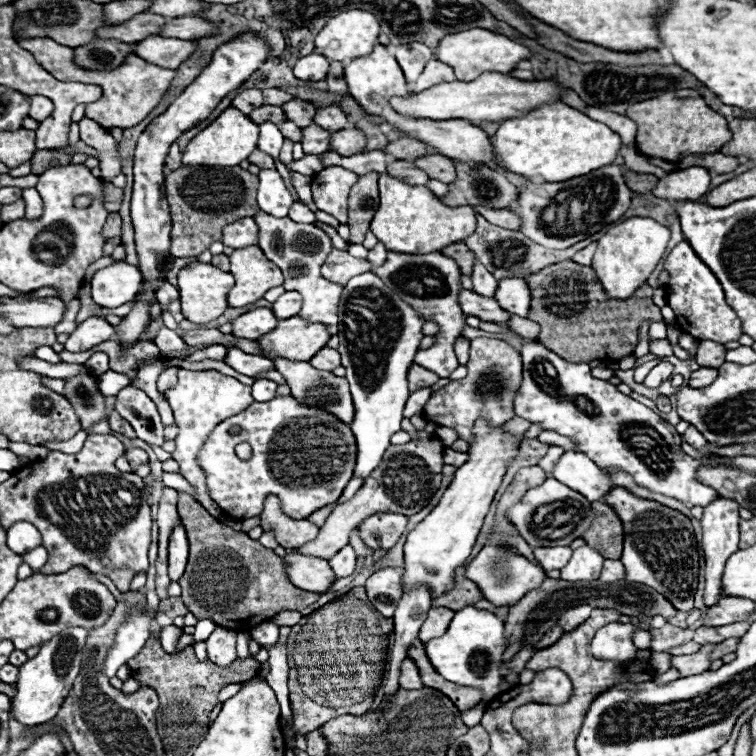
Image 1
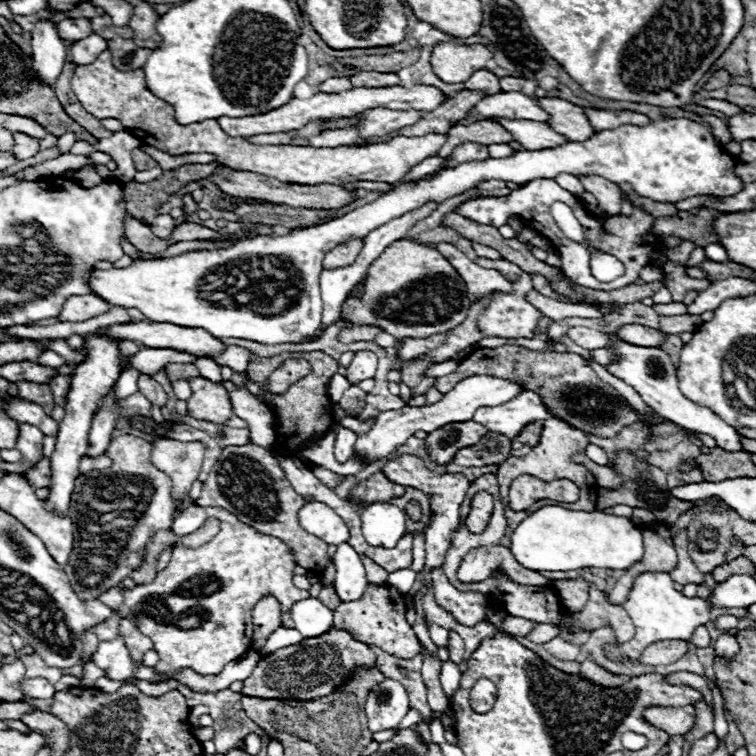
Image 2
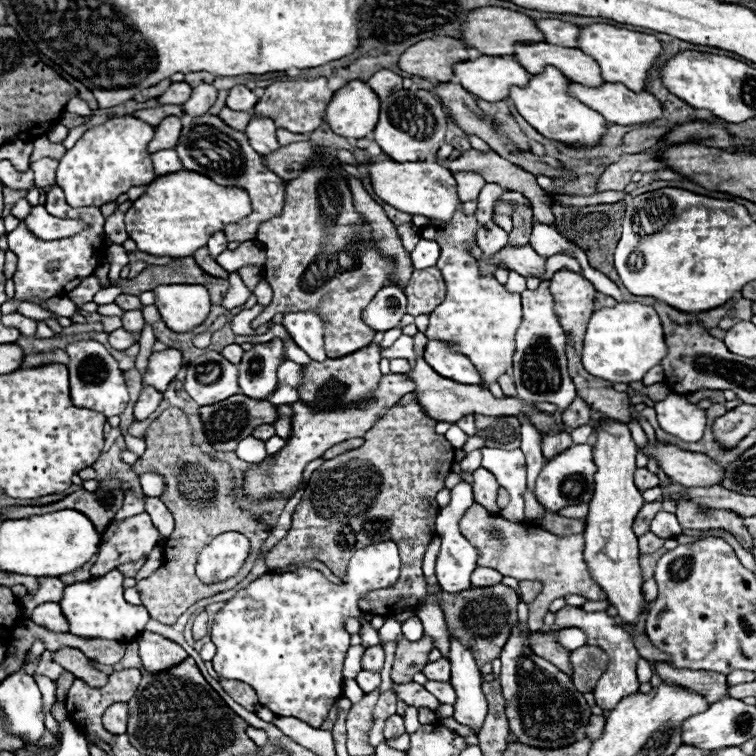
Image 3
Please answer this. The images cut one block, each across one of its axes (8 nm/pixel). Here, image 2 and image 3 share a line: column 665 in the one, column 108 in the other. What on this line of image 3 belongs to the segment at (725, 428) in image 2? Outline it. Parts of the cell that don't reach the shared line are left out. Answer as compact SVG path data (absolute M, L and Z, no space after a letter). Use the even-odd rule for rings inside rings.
M78 340L66 346L66 352L70 356L70 392L72 400L80 408L90 408L96 412L102 412L104 416L118 416L128 406L128 388L122 376L122 370L118 368L118 362L114 356L104 348L104 344L96 340Z

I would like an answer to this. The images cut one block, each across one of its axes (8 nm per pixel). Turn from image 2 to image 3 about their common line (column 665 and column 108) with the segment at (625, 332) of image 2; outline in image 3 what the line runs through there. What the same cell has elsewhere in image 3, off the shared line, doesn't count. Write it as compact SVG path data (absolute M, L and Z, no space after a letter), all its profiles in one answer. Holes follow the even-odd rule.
M118 328L118 330L108 334L108 342L116 350L126 350L128 346L132 346L136 342L136 338L132 334L128 334L124 328Z

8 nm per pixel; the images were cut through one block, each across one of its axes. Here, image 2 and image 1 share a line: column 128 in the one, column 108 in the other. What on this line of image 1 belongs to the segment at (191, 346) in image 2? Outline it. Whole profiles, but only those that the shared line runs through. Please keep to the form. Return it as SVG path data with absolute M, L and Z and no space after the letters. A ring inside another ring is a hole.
M90 316L70 334L70 338L66 340L64 346L68 352L84 352L84 350L94 348L96 344L112 340L114 334L116 334L114 326L108 324L104 318Z

